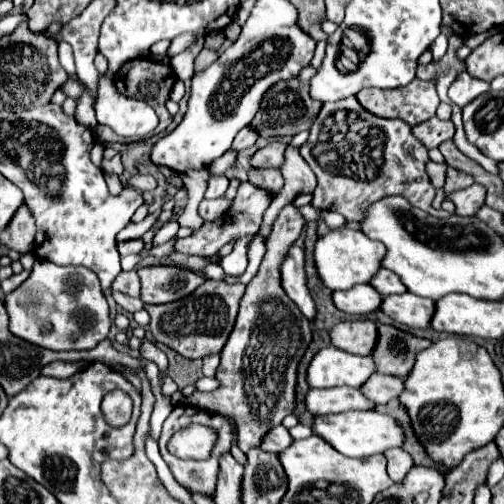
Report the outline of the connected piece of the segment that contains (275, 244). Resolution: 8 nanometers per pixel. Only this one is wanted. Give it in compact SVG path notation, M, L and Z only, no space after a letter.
M287 203L273 223L263 263L247 285L235 327L221 351L221 365L215 375L221 381L221 387L211 393L195 393L187 399L187 405L191 407L231 415L239 427L239 447L243 453L259 447L263 435L279 425L295 405L297 363L311 341L311 323L281 289L279 267L291 243L301 235L303 225L305 219L295 203Z

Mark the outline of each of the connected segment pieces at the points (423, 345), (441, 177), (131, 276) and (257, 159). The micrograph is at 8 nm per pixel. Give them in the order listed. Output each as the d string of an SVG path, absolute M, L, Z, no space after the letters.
M377 323L377 347L373 349L371 357L377 361L377 371L405 377L419 351L431 347L431 341L405 333L393 325Z
M433 161L427 163L429 179L431 179L431 183L433 183L437 189L441 189L443 183L445 183L445 171L447 171L447 165L445 165L445 163L433 163Z
M133 269L133 271L121 271L119 275L117 275L117 279L113 281L113 285L111 285L111 289L113 291L123 291L123 293L127 293L127 295L131 295L131 297L139 297L139 275L137 275L137 271Z
M271 143L271 145L259 149L253 155L251 161L249 161L249 165L251 167L279 167L283 163L283 151L285 151L285 147L287 145L283 145L283 143Z

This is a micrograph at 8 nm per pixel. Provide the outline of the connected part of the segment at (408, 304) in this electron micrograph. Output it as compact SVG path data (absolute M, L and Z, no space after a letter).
M413 293L387 295L387 297L383 297L381 311L407 327L425 329L425 327L429 327L429 321L433 317L435 301L425 299L425 297L417 297Z

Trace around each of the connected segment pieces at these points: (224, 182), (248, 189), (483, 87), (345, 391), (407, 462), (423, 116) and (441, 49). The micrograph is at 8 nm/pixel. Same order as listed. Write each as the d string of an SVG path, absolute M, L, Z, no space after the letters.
M225 175L212 176L208 180L205 199L217 199L224 195L230 181Z
M241 183L239 189L237 189L237 195L235 199L231 201L229 209L217 217L215 221L205 221L201 225L201 229L197 229L193 235L185 238L177 238L175 243L175 250L181 251L181 253L189 253L189 255L203 255L203 257L213 257L219 253L219 249L231 241L237 241L245 235L257 235L259 227L261 227L261 217L265 213L265 209L269 207L271 203L271 197L267 191L263 189L257 189L255 185L251 183Z
M463 73L451 87L449 87L449 99L459 105L465 107L471 99L479 97L481 93L485 93L489 89L489 83L471 77L469 73Z
M333 387L333 389L309 389L305 395L305 407L313 415L343 413L351 409L373 409L373 401L365 399L359 389Z
M389 449L383 453L387 457L387 473L389 477L399 483L405 479L405 475L409 473L409 469L413 467L413 459L409 453L405 453L403 449Z
M413 79L413 83L399 89L361 89L357 99L373 115L399 117L409 125L427 121L439 105L437 83L421 79Z
M440 34L430 46L433 60L439 61L445 55L448 48L448 37Z

